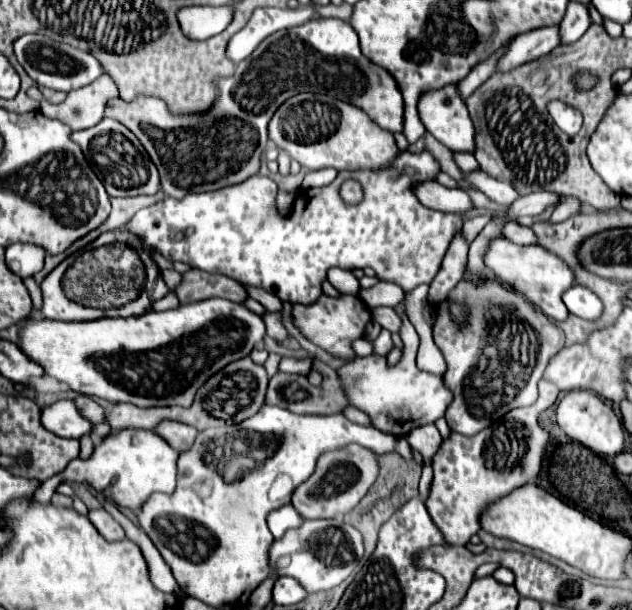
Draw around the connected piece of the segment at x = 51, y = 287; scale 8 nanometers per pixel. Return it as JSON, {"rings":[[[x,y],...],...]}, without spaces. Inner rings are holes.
{"rings":[[[77,255],[65,259],[55,271],[51,271],[43,283],[41,283],[41,291],[43,291],[43,317],[47,319],[63,319],[63,321],[91,321],[91,319],[99,319],[99,317],[107,317],[111,315],[115,309],[111,311],[99,311],[93,307],[85,307],[79,305],[75,301],[71,301],[65,291],[63,291],[63,275],[65,271],[77,261]]]}

